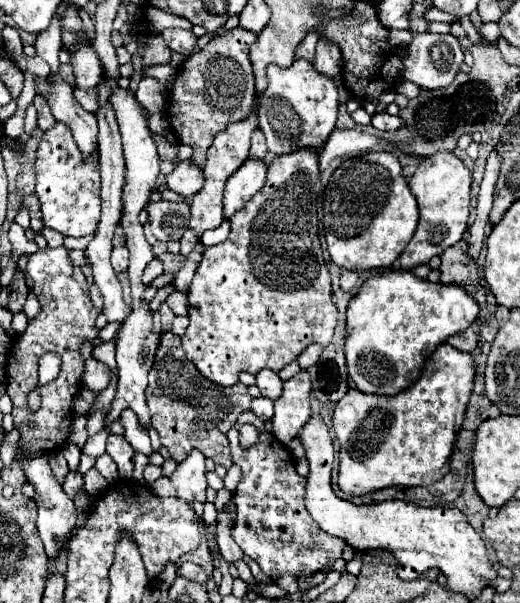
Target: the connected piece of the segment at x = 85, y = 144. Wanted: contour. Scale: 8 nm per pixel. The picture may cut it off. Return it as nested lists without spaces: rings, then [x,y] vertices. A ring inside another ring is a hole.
[[[39,80],[37,92],[47,96],[53,116],[71,128],[83,158],[97,156],[97,118],[75,100],[73,88],[65,82]]]

